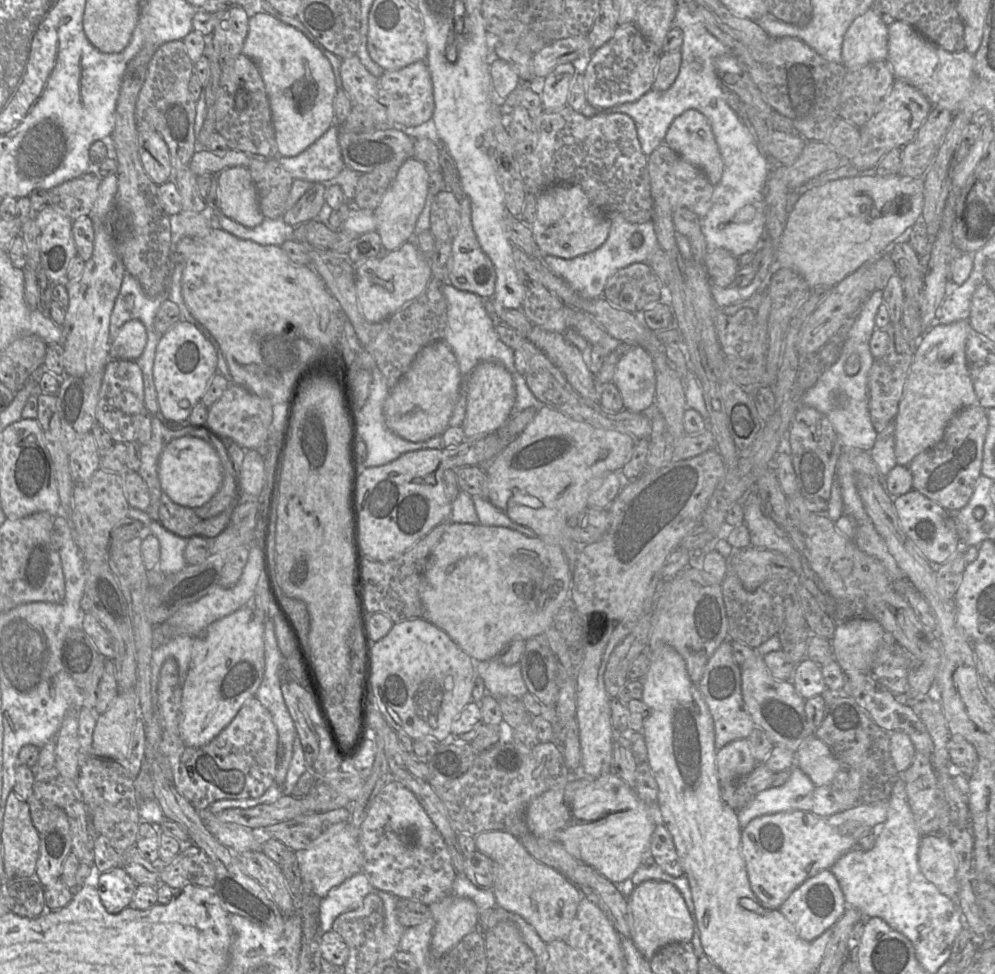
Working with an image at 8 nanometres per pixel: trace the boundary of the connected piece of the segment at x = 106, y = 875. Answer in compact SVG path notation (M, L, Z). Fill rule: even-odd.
M122 867L100 873L96 890L107 912L117 914L132 903L138 884Z

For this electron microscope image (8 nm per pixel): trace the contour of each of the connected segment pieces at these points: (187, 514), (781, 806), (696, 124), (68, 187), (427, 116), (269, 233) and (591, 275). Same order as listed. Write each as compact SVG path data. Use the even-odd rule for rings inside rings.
M239 486L235 492L235 499L230 506L220 514L208 519L198 517L194 509L174 503L164 492L161 494L159 505L159 522L170 532L190 539L193 536L203 536L215 539L230 523L232 513L241 504Z
M794 765L785 784L758 793L743 809L737 811L739 826L743 829L756 817L779 812L811 812L814 791L815 786L809 777Z
M689 109L677 116L663 143L701 169L713 186L718 184L724 164L711 126L701 112Z
M92 173L66 181L49 190L49 204L71 220L89 216L101 180Z
M425 61L412 63L396 71L384 71L378 79L378 94L380 102L387 109L389 122L404 128L413 138L433 117L433 86Z
M206 207L202 214L228 233L245 240L252 240L261 245L281 246L285 241L292 239L294 227L286 224L283 218L267 219L253 228L248 228L242 224L228 218L220 211Z
M610 215L609 217L611 220L609 235L596 250L571 259L544 255L548 267L586 298L602 297L605 285L613 274L633 263L648 262L651 254L660 248L652 221L639 224L628 222L620 215ZM634 234L640 234L643 238L642 244L638 248L634 248L631 243Z

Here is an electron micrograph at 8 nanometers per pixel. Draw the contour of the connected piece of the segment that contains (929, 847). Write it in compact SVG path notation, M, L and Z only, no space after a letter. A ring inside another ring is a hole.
M947 834L923 836L918 861L925 878L942 894L958 902L956 856L949 836Z

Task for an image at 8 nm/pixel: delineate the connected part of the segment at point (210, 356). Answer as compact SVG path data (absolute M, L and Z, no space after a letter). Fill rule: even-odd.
M178 322L160 337L153 364L153 381L159 411L168 421L189 418L217 373L217 362L213 345L193 324Z

